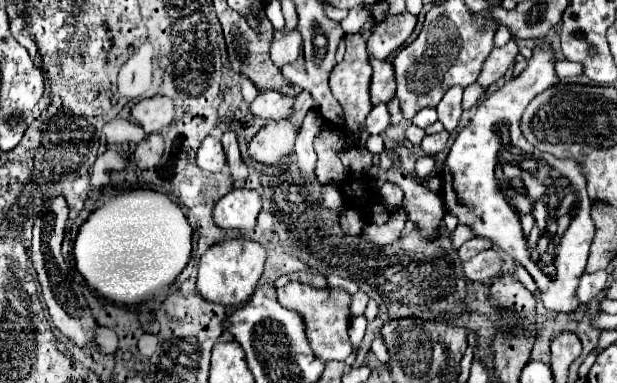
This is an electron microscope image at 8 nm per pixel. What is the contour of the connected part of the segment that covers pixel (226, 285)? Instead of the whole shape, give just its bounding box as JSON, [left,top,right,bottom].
[196,240,266,306]

